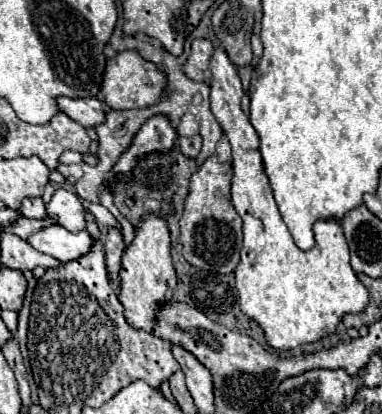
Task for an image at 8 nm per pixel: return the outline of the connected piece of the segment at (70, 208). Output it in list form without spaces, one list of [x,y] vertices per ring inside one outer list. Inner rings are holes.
[[[58,187],[46,209],[48,209],[48,217],[56,219],[58,225],[62,227],[68,227],[68,221],[74,219],[74,229],[70,229],[72,233],[86,229],[86,209],[76,193]]]

